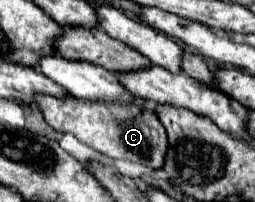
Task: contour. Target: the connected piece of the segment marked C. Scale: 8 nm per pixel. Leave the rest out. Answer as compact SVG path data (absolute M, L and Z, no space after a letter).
M39 97L39 109L43 111L45 121L61 133L75 135L81 143L93 147L95 151L111 159L127 159L141 163L149 169L161 169L165 165L165 151L169 149L167 133L157 117L151 113L139 113L139 109L127 109L125 105L103 105L91 101L59 101L53 97Z

